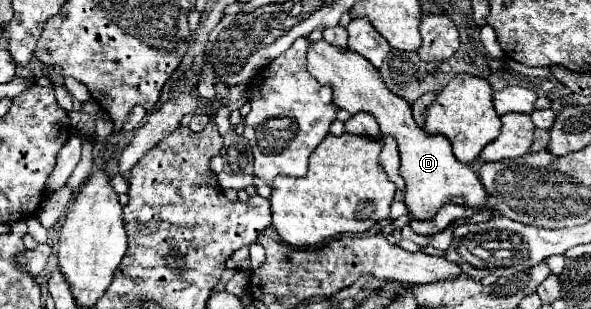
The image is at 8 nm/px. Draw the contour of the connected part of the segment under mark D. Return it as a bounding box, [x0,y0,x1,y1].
[307,39,487,221]

